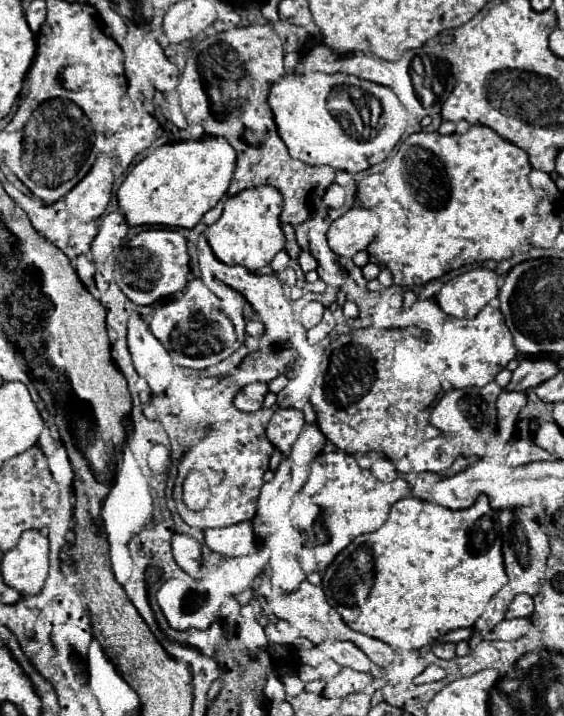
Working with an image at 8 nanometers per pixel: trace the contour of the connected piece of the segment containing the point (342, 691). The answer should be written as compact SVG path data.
M342 669L336 677L324 681L322 687L322 697L326 699L334 699L334 697L346 697L358 691L364 691L368 687L368 679L360 679L358 671L352 669Z

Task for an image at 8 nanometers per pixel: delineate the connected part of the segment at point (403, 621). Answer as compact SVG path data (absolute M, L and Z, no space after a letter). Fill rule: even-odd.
M480 495L474 505L458 511L416 497L398 499L390 509L390 519L384 527L370 535L356 537L326 565L326 569L322 569L320 589L324 595L328 589L330 605L350 629L382 639L396 651L424 649L450 629L474 627L488 601L508 583L494 527L498 527L498 517L494 523L494 513L488 507L486 495ZM362 581L366 581L368 595L364 601L358 601L354 587Z

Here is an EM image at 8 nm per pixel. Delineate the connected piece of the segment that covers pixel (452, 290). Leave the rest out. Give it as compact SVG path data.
M472 269L446 281L434 301L450 317L472 317L498 295L498 275L492 269Z

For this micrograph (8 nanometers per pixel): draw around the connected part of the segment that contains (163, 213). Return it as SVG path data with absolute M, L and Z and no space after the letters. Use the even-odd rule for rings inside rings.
M180 141L170 143L134 165L116 191L116 201L128 227L160 225L172 229L192 229L202 215L226 195L234 171L234 149L228 141Z

